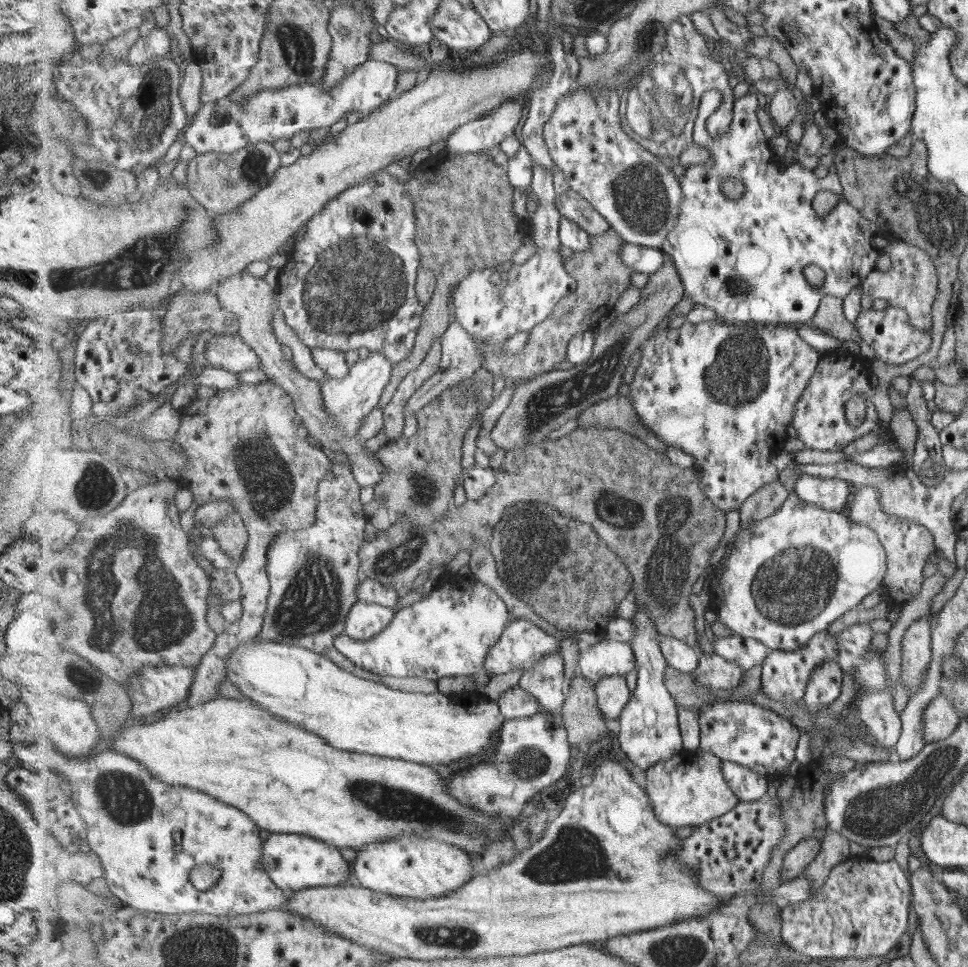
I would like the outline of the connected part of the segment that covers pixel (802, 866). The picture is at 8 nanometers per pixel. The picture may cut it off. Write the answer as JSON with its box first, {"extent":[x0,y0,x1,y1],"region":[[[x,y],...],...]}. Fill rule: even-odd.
{"extent":[781,837,822,882],"region":[[[801,837],[796,845],[787,852],[781,882],[787,882],[803,874],[821,852],[822,842],[814,837]]]}

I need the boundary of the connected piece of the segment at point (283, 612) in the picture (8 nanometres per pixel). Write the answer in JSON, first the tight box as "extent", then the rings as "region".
{"extent":[256,462,367,655],"region":[[[332,462],[331,474],[319,484],[319,506],[317,508],[317,522],[309,528],[303,528],[301,530],[287,530],[282,534],[279,534],[278,538],[271,544],[268,551],[268,575],[270,578],[271,591],[270,598],[268,599],[268,610],[266,613],[266,621],[264,622],[261,633],[256,637],[257,640],[275,640],[279,644],[288,644],[288,646],[299,646],[308,650],[313,650],[316,654],[325,655],[325,652],[334,647],[335,638],[338,638],[344,633],[346,628],[346,621],[350,614],[351,608],[359,602],[356,591],[363,582],[365,574],[361,569],[361,556],[360,549],[364,544],[365,538],[365,526],[367,526],[367,513],[365,506],[361,504],[361,484],[357,482],[355,474],[353,474],[353,467],[345,465],[343,463]]]}

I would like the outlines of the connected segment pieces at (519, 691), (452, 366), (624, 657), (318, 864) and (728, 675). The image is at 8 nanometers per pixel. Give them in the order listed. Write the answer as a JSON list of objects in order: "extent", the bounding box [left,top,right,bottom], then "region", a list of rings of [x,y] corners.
[{"extent":[498,686,544,721],"region":[[[519,686],[511,687],[501,694],[498,704],[507,721],[544,712],[539,700],[531,692]]]},{"extent":[405,320,483,414],"region":[[[452,320],[451,324],[441,340],[442,361],[440,369],[425,384],[415,392],[415,395],[405,405],[405,414],[417,414],[419,410],[423,410],[427,404],[441,397],[449,388],[457,386],[459,382],[464,382],[475,376],[475,372],[479,372],[483,368],[483,352],[481,348],[475,344],[473,337],[457,322]]]},{"extent":[576,638,636,682],"region":[[[604,638],[593,646],[579,646],[576,672],[589,680],[599,682],[605,676],[626,675],[636,667],[636,657],[629,643]]]},{"extent":[263,833,350,891],"region":[[[270,833],[263,843],[264,870],[275,884],[284,891],[303,890],[311,887],[331,887],[345,884],[350,865],[335,846],[302,834]]]},{"extent":[693,654,743,690],"region":[[[699,654],[700,660],[697,669],[693,671],[695,682],[707,690],[717,690],[717,688],[737,688],[743,672],[739,666],[733,662],[728,662],[717,654]]]}]

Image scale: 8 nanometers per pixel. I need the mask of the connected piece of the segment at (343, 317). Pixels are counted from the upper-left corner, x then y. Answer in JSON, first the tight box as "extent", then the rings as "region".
{"extent":[276,170,427,362],"region":[[[379,170],[374,176],[367,178],[362,184],[347,188],[342,194],[327,203],[323,210],[315,215],[307,224],[302,239],[289,252],[289,261],[284,265],[282,274],[278,278],[278,290],[276,300],[279,308],[285,314],[285,322],[295,330],[295,334],[311,348],[329,347],[330,349],[354,349],[359,350],[365,346],[370,352],[383,352],[391,362],[403,362],[413,354],[419,328],[423,324],[423,316],[427,306],[419,300],[416,282],[418,272],[421,269],[422,252],[416,244],[417,217],[415,217],[415,203],[413,197],[406,188],[406,184],[399,182],[395,176],[391,176],[387,170]]]}

